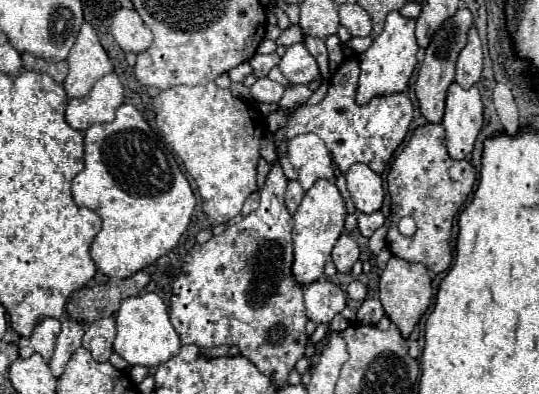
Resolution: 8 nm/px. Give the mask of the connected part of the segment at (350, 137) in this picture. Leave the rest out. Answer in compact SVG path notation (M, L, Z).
M357 55L345 57L343 63L333 73L323 101L317 105L305 103L297 107L293 113L289 113L285 127L287 139L293 139L295 135L301 133L315 133L327 145L333 163L339 167L341 173L347 173L347 169L353 163L365 163L375 173L383 173L393 151L401 145L401 141L409 131L409 123L413 119L413 103L405 93L393 93L393 95L377 95L369 103L357 105L355 93L357 93L359 73L361 69Z

